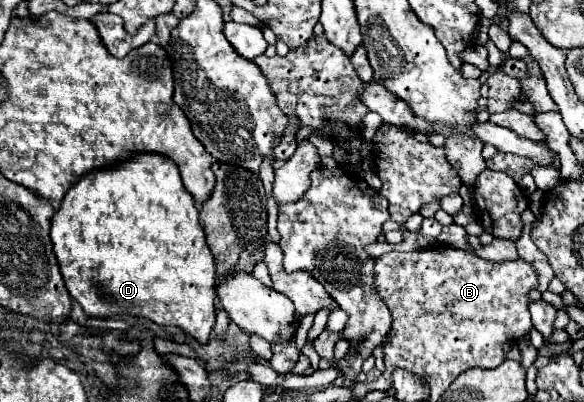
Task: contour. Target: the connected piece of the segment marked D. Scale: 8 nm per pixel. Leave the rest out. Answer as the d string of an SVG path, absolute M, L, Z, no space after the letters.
M144 154L144 156L132 156L130 160L116 164L116 168L102 168L94 170L86 176L82 176L64 196L58 212L52 218L52 228L50 228L50 240L54 244L54 254L64 278L64 286L68 288L70 296L80 302L84 308L86 316L90 318L112 318L112 316L134 316L134 318L144 318L160 326L178 326L182 332L192 336L200 344L208 344L210 332L214 326L214 316L216 316L216 266L212 252L206 244L204 230L198 220L198 208L194 206L192 196L186 192L182 186L182 178L178 172L178 166L172 164L172 160L166 160L164 156L158 154Z

